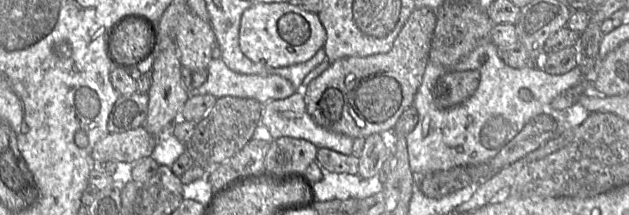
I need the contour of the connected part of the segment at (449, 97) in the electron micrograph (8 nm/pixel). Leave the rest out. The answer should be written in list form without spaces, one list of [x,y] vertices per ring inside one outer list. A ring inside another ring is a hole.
[[[448,70],[440,76],[433,87],[433,99],[441,109],[459,105],[473,95],[479,85],[478,71]]]

